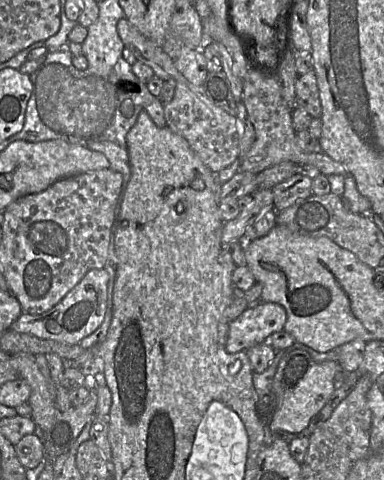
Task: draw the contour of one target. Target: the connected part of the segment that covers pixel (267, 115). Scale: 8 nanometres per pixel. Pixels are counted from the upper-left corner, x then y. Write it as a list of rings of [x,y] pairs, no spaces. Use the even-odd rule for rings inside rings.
[[[253,67],[243,79],[243,99],[248,117],[255,130],[255,141],[242,160],[238,172],[258,174],[282,162],[297,165],[312,165],[326,176],[348,175],[346,168],[323,152],[312,153],[303,150],[296,137],[292,123],[292,108],[282,98],[281,88],[273,69]]]

